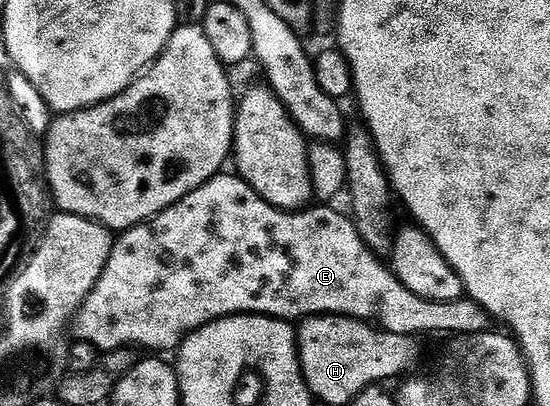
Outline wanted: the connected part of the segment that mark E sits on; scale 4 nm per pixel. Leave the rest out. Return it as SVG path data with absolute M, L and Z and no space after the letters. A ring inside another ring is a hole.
M236 174L225 175L212 176L206 184L199 186L191 194L182 198L180 202L172 204L170 208L153 217L152 220L128 229L116 237L113 252L109 255L109 261L99 278L99 282L93 287L91 294L85 299L84 306L81 307L81 311L75 317L75 332L77 328L78 334L87 343L94 344L97 348L102 348L102 353L105 354L114 352L117 349L124 349L126 346L132 346L137 350L140 350L139 348L154 348L157 351L154 353L165 354L161 352L167 351L168 348L170 350L176 349L189 333L201 328L204 324L209 324L212 320L222 320L224 316L243 316L246 314L274 316L277 320L288 320L290 322L300 322L311 316L351 316L355 320L379 322L380 327L386 332L394 332L400 336L411 336L414 338L420 337L420 332L451 332L450 334L473 336L479 335L481 332L490 331L491 317L489 312L483 310L483 306L479 306L474 300L462 298L440 304L434 300L424 300L415 294L411 294L411 290L407 290L407 286L403 286L403 282L398 280L386 265L385 268L381 265L384 263L365 244L354 221L348 215L345 217L343 213L336 212L333 206L317 206L321 208L309 206L304 210L287 212L283 208L276 208L268 204L240 176ZM157 252L217 252L217 256L265 256L265 264L269 264L269 268L277 268L277 264L281 264L281 276L289 276L289 280L157 280Z

